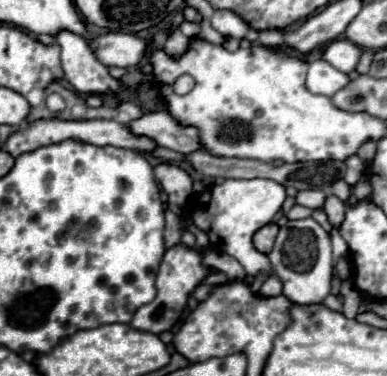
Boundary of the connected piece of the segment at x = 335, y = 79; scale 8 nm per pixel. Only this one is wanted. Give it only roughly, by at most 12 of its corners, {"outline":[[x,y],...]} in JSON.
{"outline":[[324,60],[310,62],[306,86],[332,96],[350,78]]}

